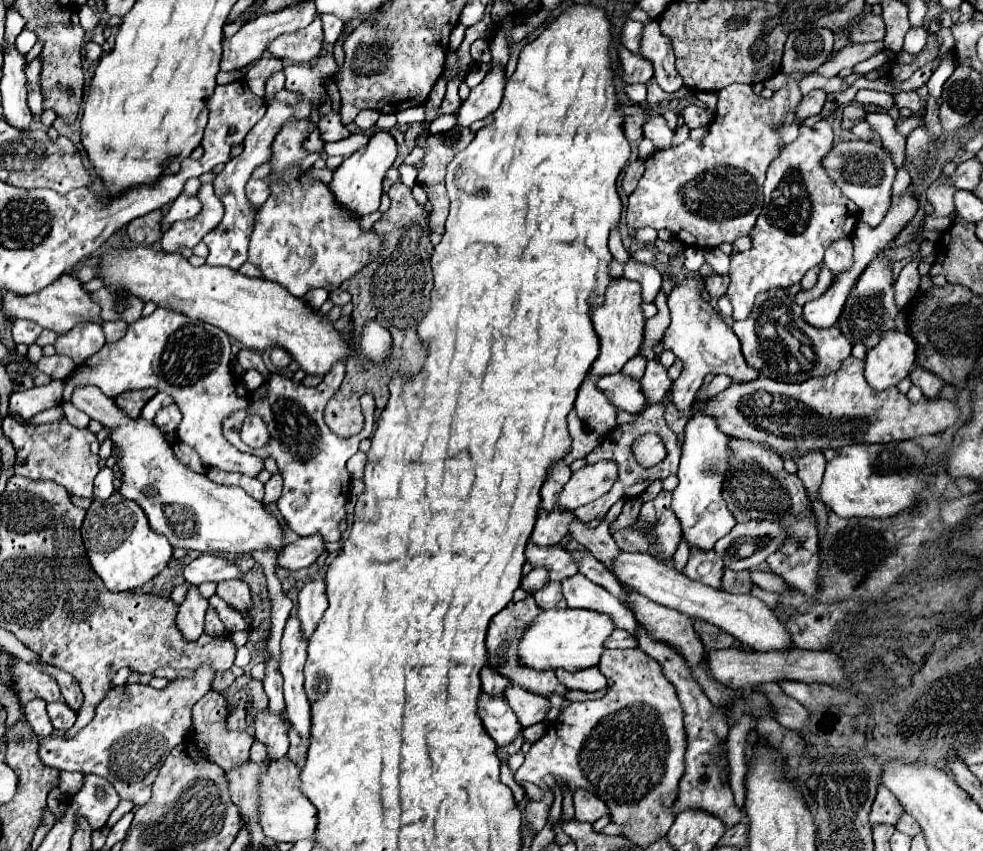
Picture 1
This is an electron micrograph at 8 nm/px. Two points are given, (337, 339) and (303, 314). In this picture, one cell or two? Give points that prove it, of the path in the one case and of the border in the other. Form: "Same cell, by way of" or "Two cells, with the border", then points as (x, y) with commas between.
Same cell, by way of (318, 329)

